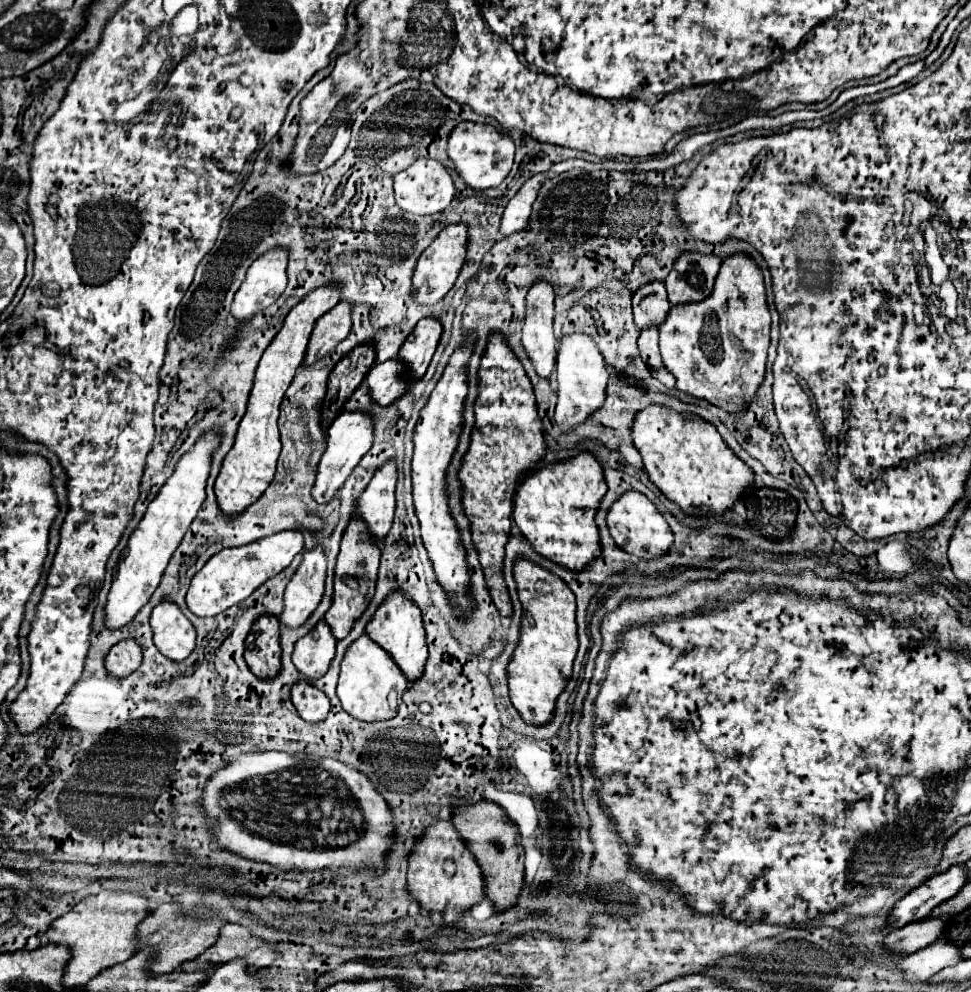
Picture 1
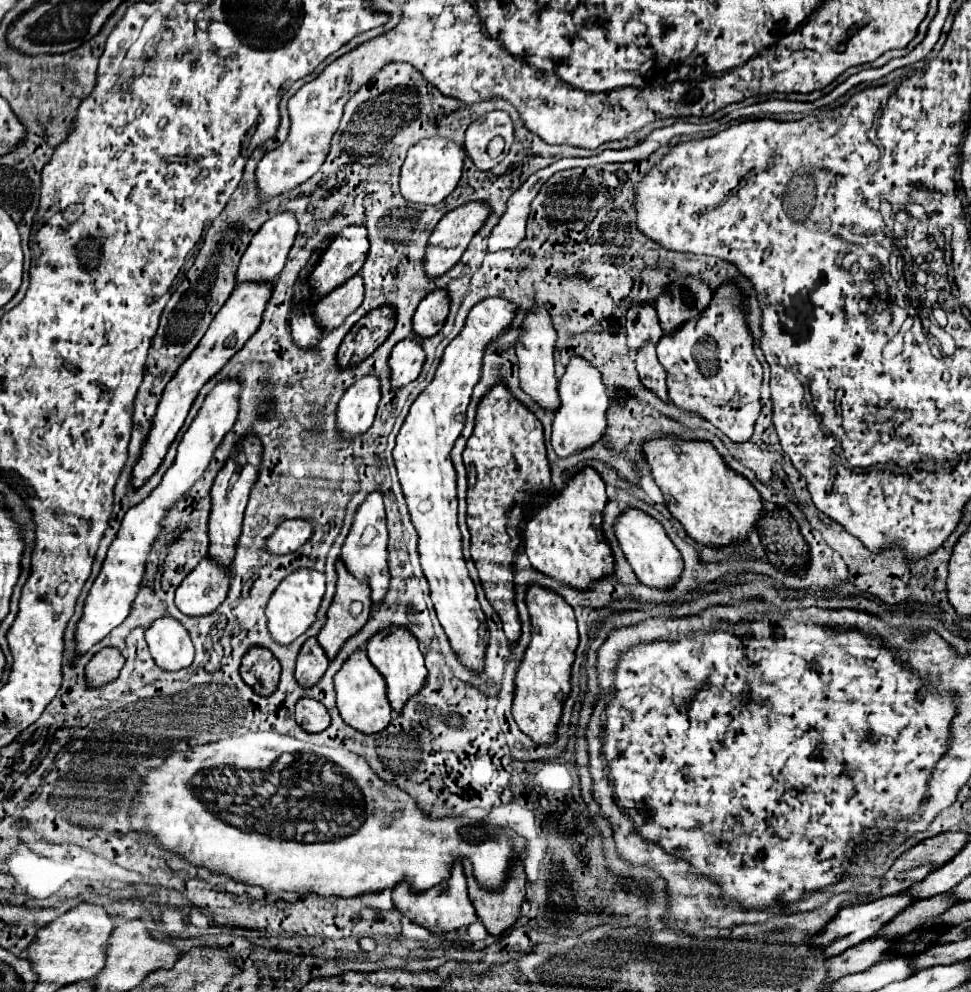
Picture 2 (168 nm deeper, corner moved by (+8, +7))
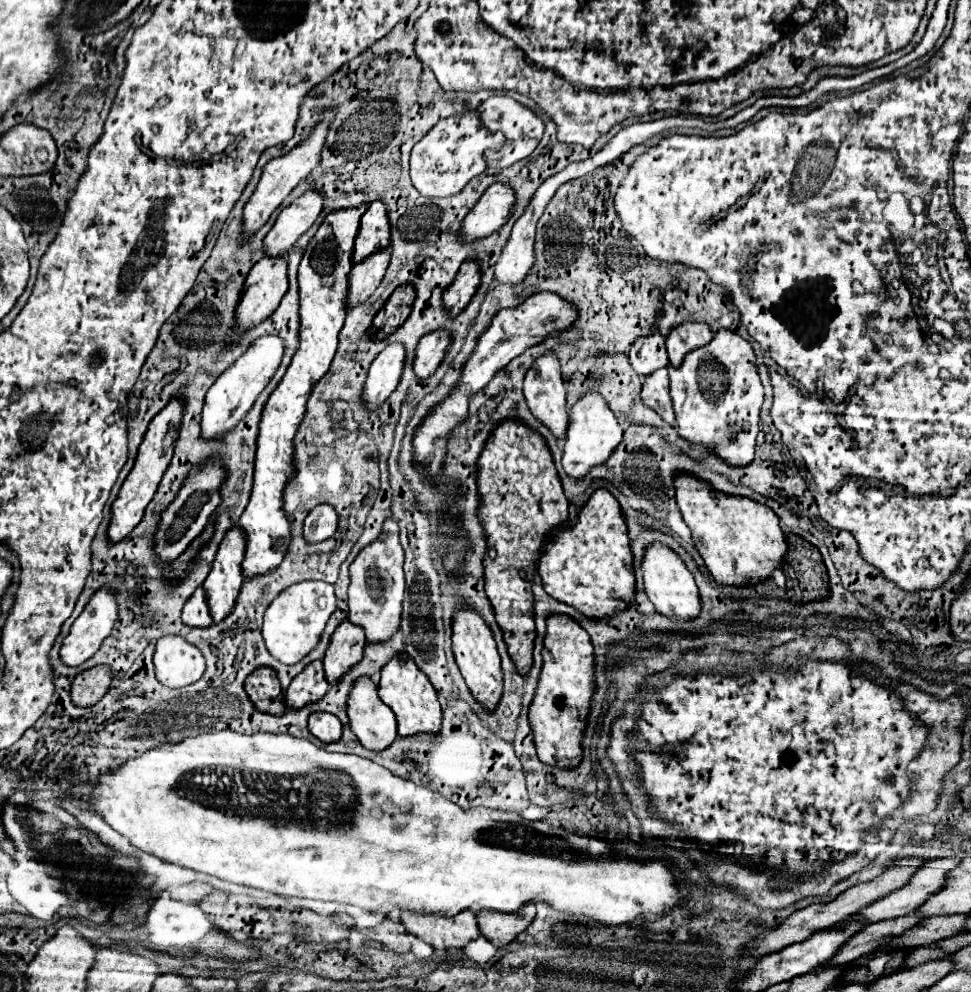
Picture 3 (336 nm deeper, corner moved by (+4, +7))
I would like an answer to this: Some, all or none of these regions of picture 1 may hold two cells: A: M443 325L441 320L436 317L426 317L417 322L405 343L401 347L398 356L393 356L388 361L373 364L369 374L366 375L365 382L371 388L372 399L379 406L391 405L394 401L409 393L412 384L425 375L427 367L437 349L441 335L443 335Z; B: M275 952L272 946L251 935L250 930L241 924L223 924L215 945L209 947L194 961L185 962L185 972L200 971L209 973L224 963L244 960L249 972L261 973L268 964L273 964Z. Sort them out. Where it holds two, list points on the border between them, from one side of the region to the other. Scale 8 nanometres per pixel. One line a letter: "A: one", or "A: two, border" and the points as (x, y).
A: two, border (397, 356), (407, 365), (409, 379), (413, 382)
B: one

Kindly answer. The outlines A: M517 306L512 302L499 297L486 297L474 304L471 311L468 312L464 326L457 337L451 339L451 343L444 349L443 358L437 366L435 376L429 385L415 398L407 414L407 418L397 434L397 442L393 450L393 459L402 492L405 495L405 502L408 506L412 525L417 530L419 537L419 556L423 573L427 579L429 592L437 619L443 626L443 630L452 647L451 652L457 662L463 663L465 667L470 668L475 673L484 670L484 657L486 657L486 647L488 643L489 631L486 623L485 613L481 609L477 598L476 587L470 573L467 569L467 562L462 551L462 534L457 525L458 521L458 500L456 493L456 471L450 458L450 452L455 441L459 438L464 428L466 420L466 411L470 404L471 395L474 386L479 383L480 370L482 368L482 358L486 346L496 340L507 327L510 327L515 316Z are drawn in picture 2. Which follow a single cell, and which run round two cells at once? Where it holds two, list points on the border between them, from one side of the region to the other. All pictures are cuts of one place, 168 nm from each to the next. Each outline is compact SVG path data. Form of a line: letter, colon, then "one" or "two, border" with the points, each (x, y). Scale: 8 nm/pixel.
A: one

